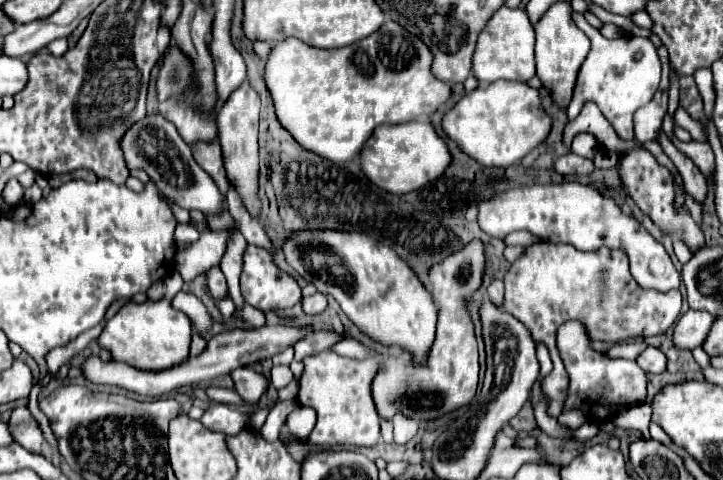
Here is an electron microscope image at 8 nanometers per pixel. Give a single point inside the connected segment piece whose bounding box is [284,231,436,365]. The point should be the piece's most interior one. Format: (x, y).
(381, 295)

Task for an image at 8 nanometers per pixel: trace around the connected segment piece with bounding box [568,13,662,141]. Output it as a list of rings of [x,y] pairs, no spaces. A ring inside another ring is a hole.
[[[572,13],[572,19],[588,35],[592,47],[590,47],[586,61],[580,67],[574,97],[568,107],[568,119],[574,121],[586,103],[594,103],[598,105],[602,115],[610,121],[616,135],[624,141],[630,141],[634,139],[634,113],[646,103],[650,103],[650,99],[660,87],[662,63],[660,63],[658,51],[650,43],[650,39],[636,37],[636,35],[622,35],[618,39],[606,39],[602,37],[598,29],[590,27],[584,21],[582,13]]]

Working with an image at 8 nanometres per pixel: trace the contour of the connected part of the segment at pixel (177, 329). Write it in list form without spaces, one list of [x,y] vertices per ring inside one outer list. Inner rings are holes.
[[[164,297],[156,303],[126,303],[124,307],[120,307],[120,311],[106,323],[104,331],[98,337],[98,343],[100,347],[106,347],[112,353],[114,361],[134,365],[136,369],[164,371],[188,359],[190,339],[192,321],[186,313],[172,307],[170,297]]]

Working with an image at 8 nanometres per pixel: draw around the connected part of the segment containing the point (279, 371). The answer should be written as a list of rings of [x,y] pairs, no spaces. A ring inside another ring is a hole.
[[[278,365],[272,367],[272,377],[270,377],[270,381],[272,381],[272,385],[274,385],[276,389],[286,387],[288,381],[292,381],[292,377],[294,377],[294,375],[292,375],[289,366]]]

